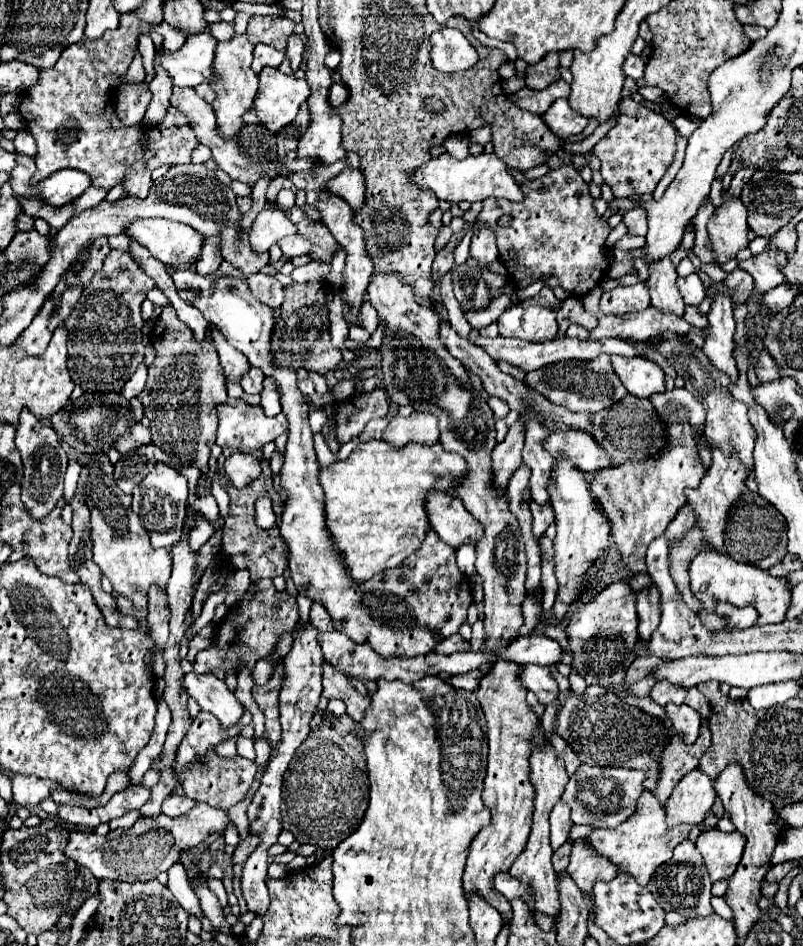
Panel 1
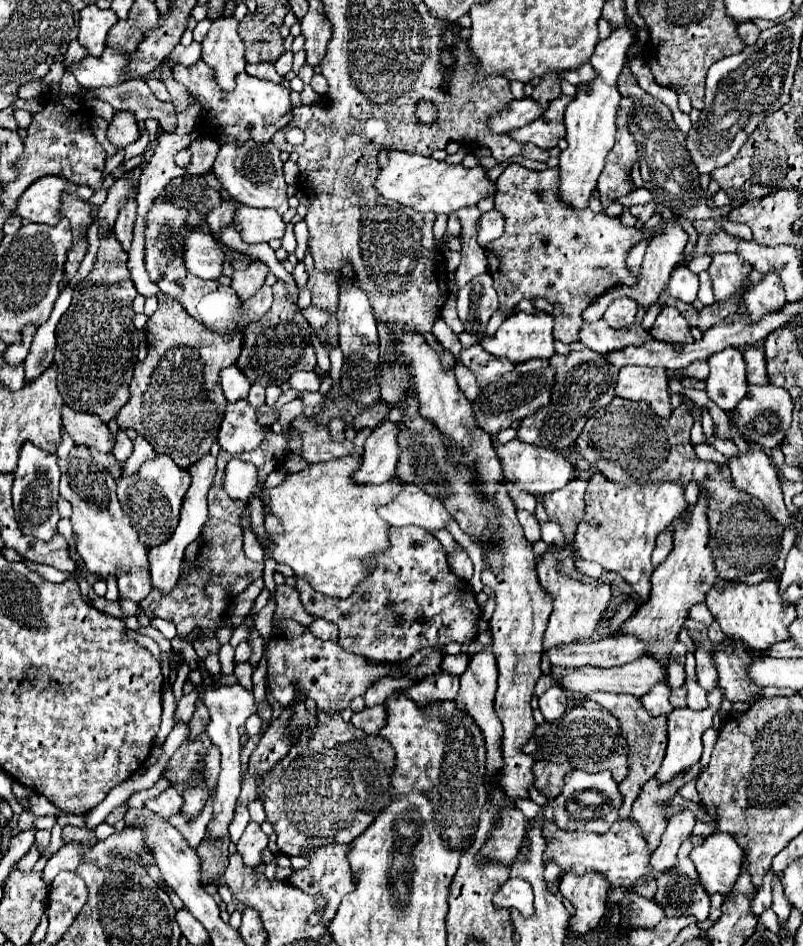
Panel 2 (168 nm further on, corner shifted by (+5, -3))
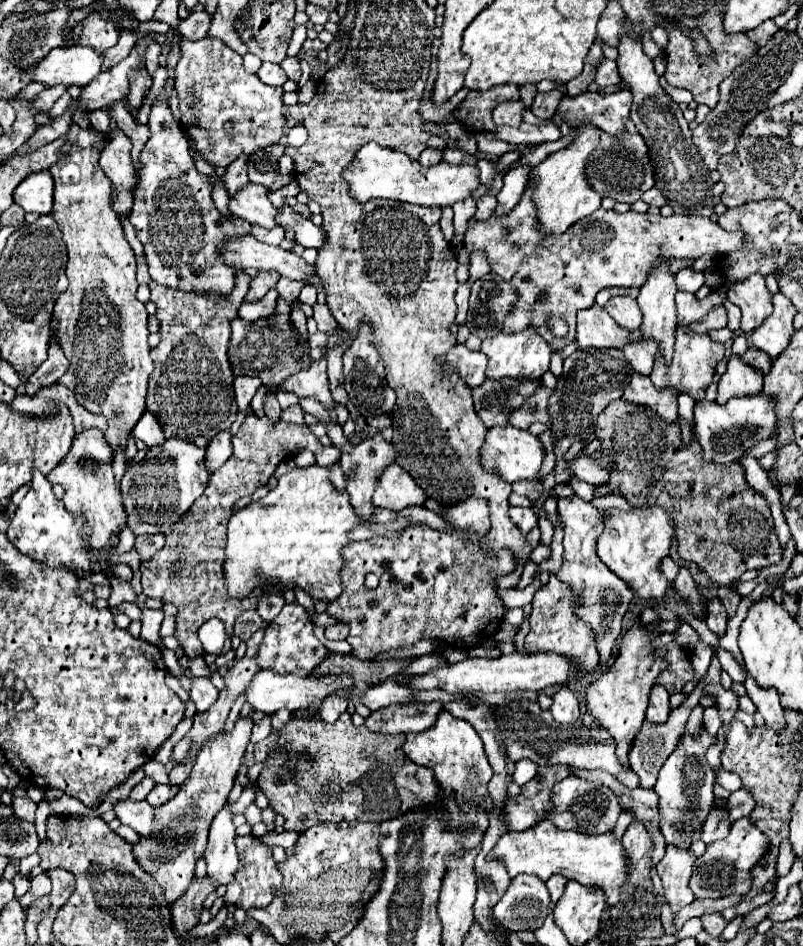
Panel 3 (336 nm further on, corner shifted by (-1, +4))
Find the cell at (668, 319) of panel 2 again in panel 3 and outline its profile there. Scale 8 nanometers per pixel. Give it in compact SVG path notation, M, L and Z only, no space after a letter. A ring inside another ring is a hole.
M678 324L676 326L676 344L674 344L674 356L672 362L662 362L662 354L656 354L654 358L654 370L650 374L656 388L674 386L676 392L688 392L696 402L704 400L704 388L712 382L716 364L724 358L724 344L712 342L708 334L694 334L688 326Z

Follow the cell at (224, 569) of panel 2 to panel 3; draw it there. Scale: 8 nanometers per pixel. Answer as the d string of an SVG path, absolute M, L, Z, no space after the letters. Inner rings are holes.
M246 414L246 420L242 422L242 428L238 430L238 434L232 438L232 444L234 444L232 456L228 458L228 462L222 468L218 468L210 476L210 482L208 482L204 494L190 506L190 510L180 518L180 522L176 522L172 526L172 532L166 534L164 548L150 562L146 562L144 566L140 566L144 594L148 598L160 598L166 604L174 604L178 608L178 614L176 614L176 634L174 636L176 636L176 640L180 642L180 646L184 648L184 652L190 658L202 654L202 646L200 646L198 634L196 634L202 622L206 622L210 618L218 618L218 620L224 622L226 632L232 634L234 620L238 618L238 614L242 614L244 610L256 610L256 606L258 606L258 594L262 594L262 590L256 590L250 598L242 598L242 600L240 598L230 598L226 594L226 580L224 580L226 576L222 574L222 558L224 558L226 524L228 524L228 520L232 516L234 502L238 498L242 498L242 496L250 496L258 486L264 486L268 482L268 478L274 474L274 468L282 460L286 460L292 454L292 450L302 450L302 448L312 450L316 454L320 466L332 466L334 462L340 460L340 450L336 450L336 446L322 446L322 442L312 434L310 426L306 426L306 424L290 424L290 422L282 422L282 420L278 420L276 424L272 424L266 416L258 418L256 414Z

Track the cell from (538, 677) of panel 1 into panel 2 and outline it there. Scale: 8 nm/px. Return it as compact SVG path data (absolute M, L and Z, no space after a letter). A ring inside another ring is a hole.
M550 687L540 699L538 699L538 705L540 705L540 711L544 715L546 721L556 721L560 719L566 709L568 709L568 697L566 697L566 691L560 689L560 687Z

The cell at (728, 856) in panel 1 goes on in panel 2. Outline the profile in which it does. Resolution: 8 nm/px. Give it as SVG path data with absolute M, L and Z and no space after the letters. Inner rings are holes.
M716 831L704 845L698 845L690 853L690 859L696 865L700 885L708 895L728 895L740 875L744 851L736 843L734 835Z

